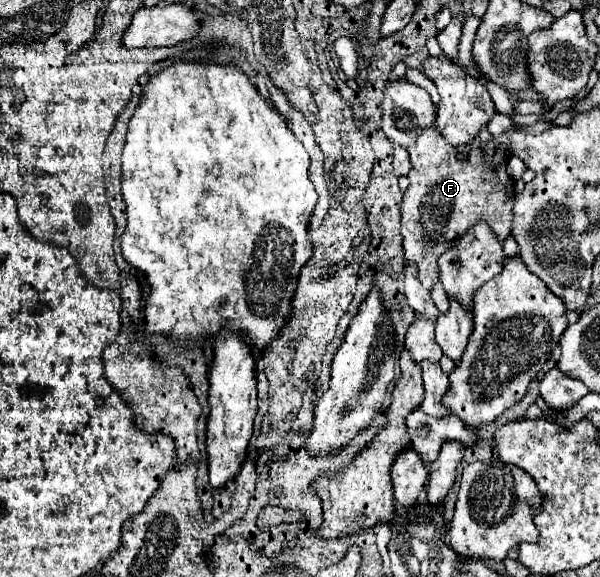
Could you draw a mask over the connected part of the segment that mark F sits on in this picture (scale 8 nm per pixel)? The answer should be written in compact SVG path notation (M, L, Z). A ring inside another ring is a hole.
M431 126L407 148L411 156L411 184L401 204L401 236L405 262L415 262L419 266L419 280L427 290L439 280L437 258L447 252L469 226L487 220L501 242L511 234L515 186L513 178L507 174L509 152L499 138L491 138L485 144L473 138L471 146L467 158L461 160L457 150L445 142L435 126Z

